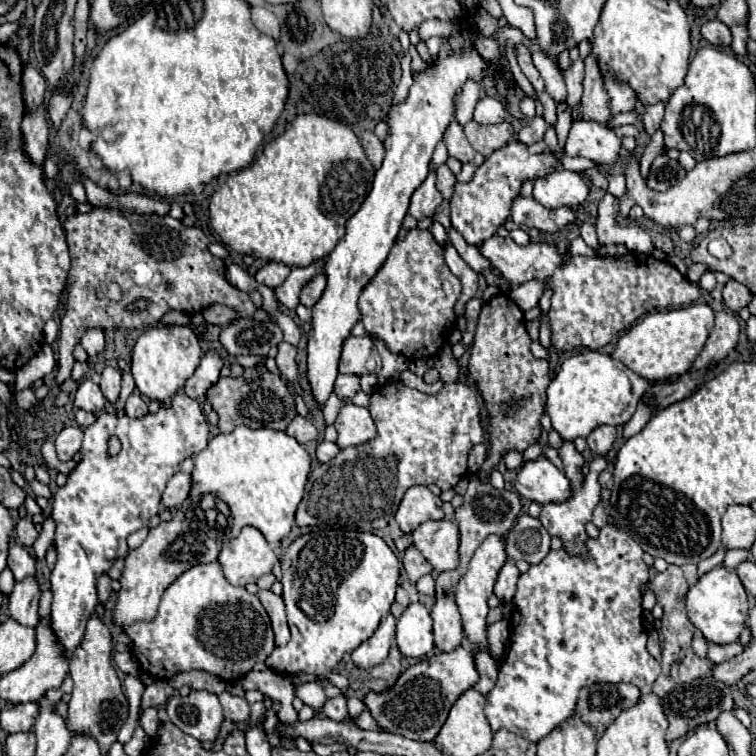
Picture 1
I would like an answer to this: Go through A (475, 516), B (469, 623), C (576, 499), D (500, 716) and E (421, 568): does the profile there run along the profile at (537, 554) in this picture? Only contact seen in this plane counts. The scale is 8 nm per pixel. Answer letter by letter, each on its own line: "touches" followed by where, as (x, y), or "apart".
A: touches (515, 522)
B: touches (505, 547)
C: touches (544, 527)
D: touches (541, 559)
E: apart

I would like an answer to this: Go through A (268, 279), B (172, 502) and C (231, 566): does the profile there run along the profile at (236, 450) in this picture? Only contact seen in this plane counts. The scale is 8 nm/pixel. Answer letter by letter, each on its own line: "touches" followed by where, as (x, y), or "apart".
A: apart
B: touches (192, 485)
C: touches (255, 528)

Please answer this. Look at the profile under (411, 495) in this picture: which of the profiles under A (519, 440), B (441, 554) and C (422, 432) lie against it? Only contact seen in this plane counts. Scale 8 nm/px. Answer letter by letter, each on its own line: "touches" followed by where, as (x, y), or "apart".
A: apart
B: touches (425, 521)
C: touches (404, 494)

